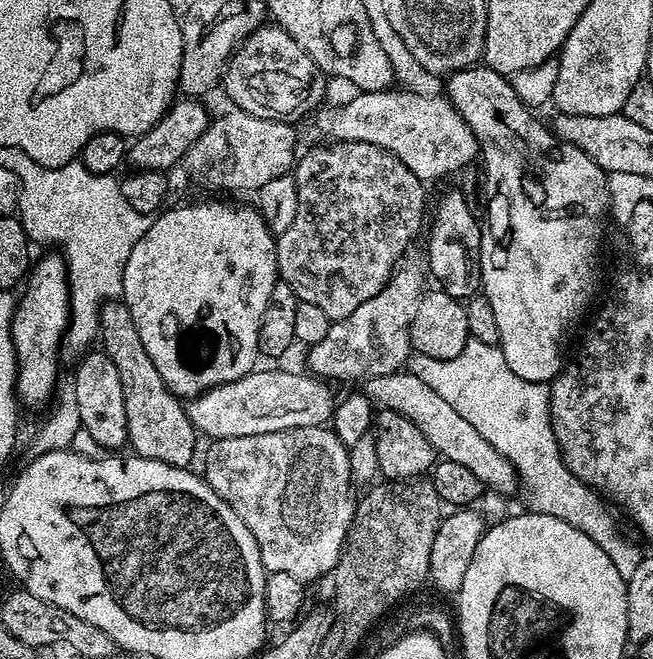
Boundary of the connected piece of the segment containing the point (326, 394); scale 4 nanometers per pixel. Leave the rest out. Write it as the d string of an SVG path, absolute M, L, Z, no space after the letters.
M253 370L247 376L238 378L234 382L226 382L222 386L203 392L187 405L188 417L197 433L208 435L212 440L222 438L242 438L250 434L270 434L278 430L291 428L318 428L327 425L333 417L333 412L338 403L337 397L332 397L332 392L323 379L311 374L300 372L260 372Z

